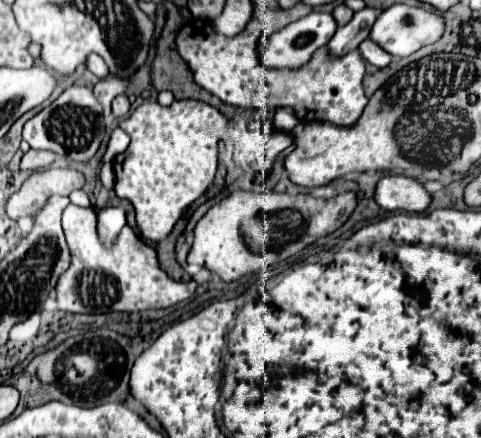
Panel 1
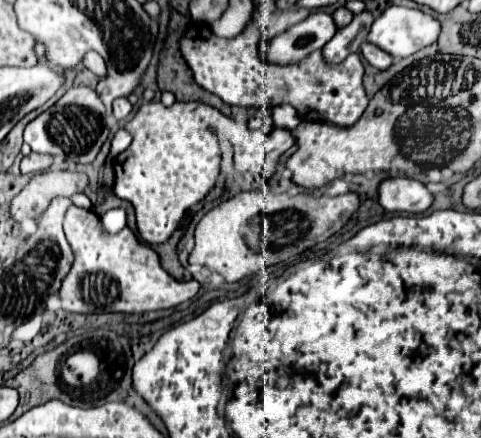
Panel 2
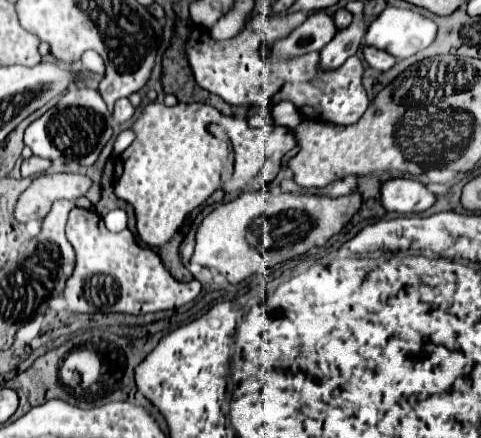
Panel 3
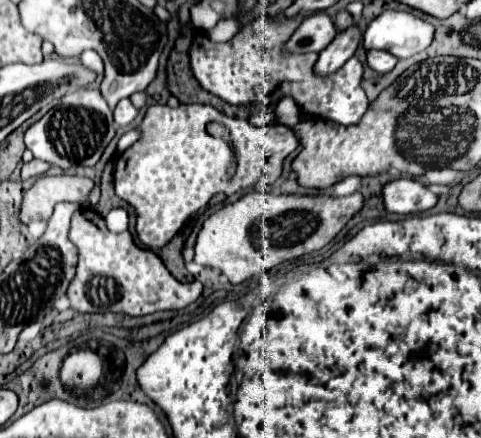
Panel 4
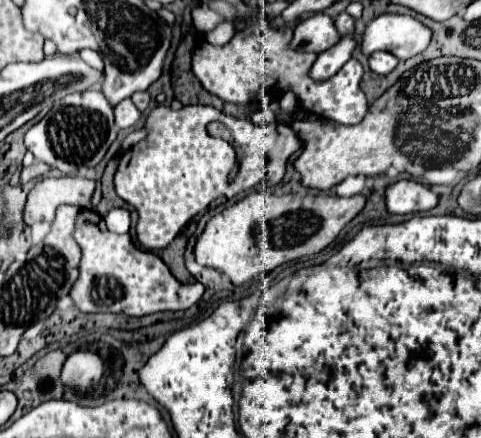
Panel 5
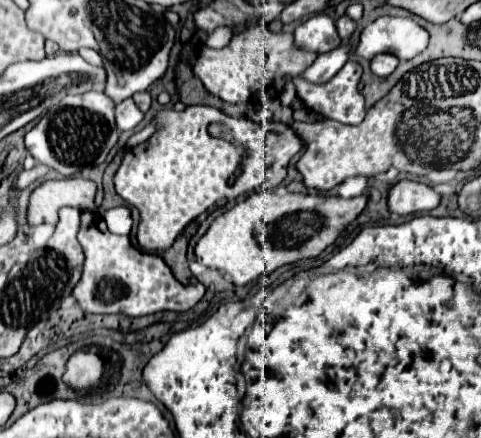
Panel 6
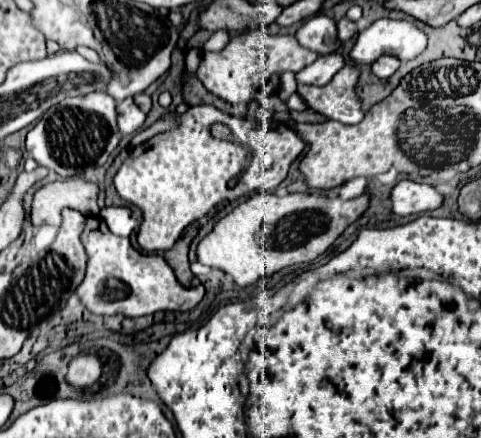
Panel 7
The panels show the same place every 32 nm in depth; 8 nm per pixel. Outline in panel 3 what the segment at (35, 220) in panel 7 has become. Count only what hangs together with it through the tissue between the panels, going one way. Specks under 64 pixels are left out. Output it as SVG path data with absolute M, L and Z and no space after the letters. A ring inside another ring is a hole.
M66 172L40 174L16 200L14 218L18 222L42 220L48 214L54 200L60 198L76 200L78 196L84 196L90 186L92 180L84 174L66 174Z

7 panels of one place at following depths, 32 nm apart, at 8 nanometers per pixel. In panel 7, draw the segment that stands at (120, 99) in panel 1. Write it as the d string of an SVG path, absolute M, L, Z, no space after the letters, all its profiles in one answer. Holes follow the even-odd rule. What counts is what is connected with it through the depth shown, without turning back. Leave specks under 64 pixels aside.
M126 98L116 106L116 116L118 116L118 128L122 134L138 132L146 118L146 114L134 104L132 98Z

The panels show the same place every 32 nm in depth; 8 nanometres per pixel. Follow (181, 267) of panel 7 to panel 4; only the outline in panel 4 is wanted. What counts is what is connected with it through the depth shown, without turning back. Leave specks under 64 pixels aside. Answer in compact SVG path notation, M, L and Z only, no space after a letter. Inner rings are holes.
M176 234L162 250L160 250L160 258L166 264L166 268L172 272L172 276L180 282L188 282L188 270L184 266L182 260L182 246L184 246L184 234Z

